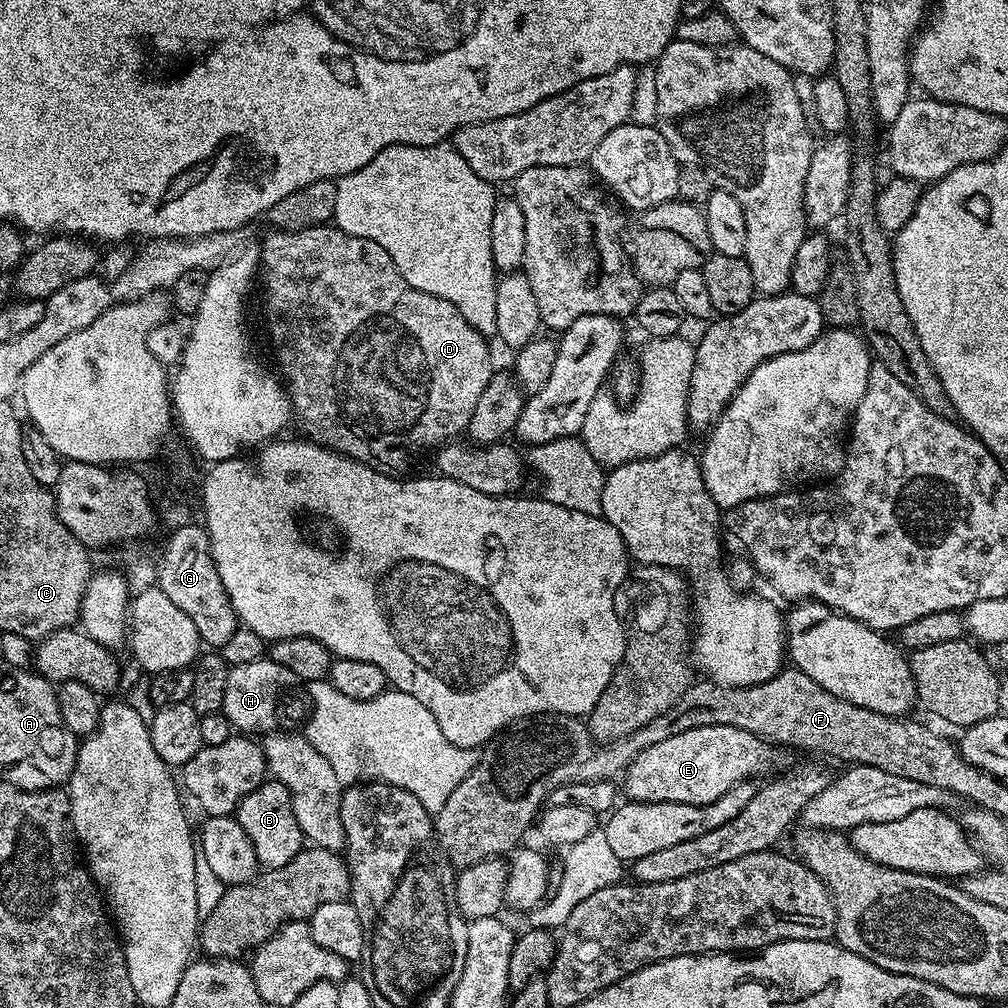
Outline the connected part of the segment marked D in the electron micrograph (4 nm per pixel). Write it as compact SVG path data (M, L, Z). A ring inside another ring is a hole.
M325 226L323 228L307 228L301 232L281 232L279 230L269 231L269 236L264 240L264 248L259 249L260 253L260 270L258 273L258 284L264 287L264 316L268 319L268 332L272 335L272 340L280 349L276 352L276 360L280 363L280 368L284 371L282 375L283 383L286 385L288 399L292 402L292 411L294 413L295 423L300 423L300 428L305 437L311 443L329 448L331 452L337 452L340 456L349 456L352 460L357 460L359 464L365 464L367 468L372 468L375 472L381 472L387 476L399 477L412 463L415 462L416 456L420 456L423 452L431 453L433 450L439 449L441 446L455 441L456 436L467 429L470 418L474 414L474 406L478 406L478 397L481 396L482 390L486 390L486 382L490 382L490 378L494 374L492 368L492 352L488 349L489 341L478 330L474 330L474 326L470 326L470 322L466 322L466 318L462 318L462 314L450 302L446 302L442 298L438 298L434 294L426 294L422 290L418 290L414 286L410 286L410 282L406 282L406 278L402 278L402 274L398 270L398 266L394 266L394 258L390 258L390 254L386 254L386 250L382 246L378 246L378 242L370 242L370 238L358 238L354 234L346 234L341 228L335 226Z

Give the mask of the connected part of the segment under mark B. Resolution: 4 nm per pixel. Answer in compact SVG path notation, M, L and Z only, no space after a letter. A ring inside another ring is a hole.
M268 778L259 788L250 790L246 798L236 805L235 818L246 832L256 855L257 865L265 869L286 866L305 847L306 841L298 826L298 818L294 818L294 806L288 788L282 782Z

